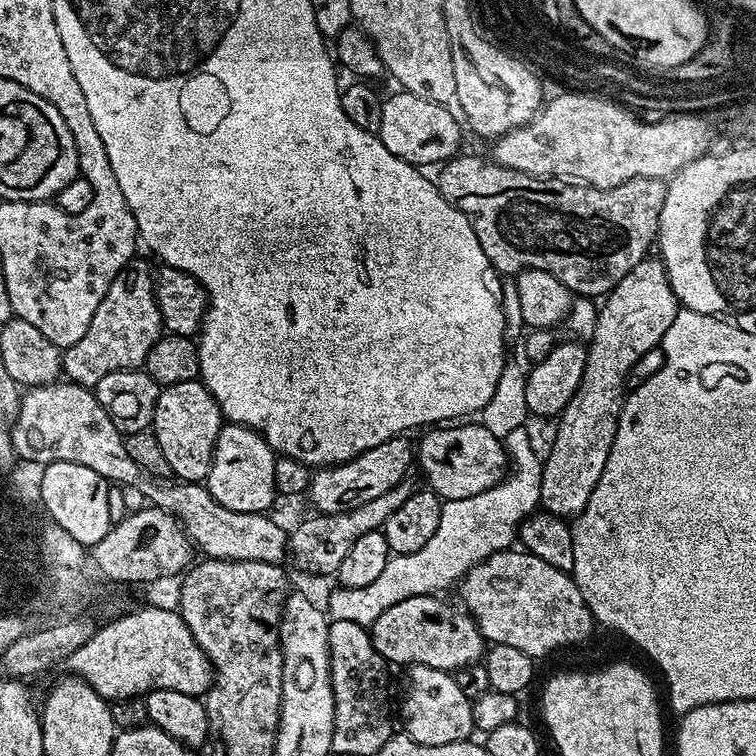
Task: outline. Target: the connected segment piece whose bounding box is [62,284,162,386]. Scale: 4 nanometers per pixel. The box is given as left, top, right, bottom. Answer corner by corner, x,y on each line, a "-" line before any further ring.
111,284
107,294
98,302
98,310
90,318
86,332
62,352
62,372
73,384
94,386
106,374
137,369
143,365
149,350
161,339
156,329
156,317
143,310
139,301
120,284

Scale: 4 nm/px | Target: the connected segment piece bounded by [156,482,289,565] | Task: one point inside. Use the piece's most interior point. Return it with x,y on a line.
235,536

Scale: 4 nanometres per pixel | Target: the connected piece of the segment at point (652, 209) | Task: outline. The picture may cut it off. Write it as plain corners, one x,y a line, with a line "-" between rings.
465,154
457,155
455,158
447,161
447,163
443,165
442,171
444,171
444,173
441,174
440,180
438,179
438,187
440,193
442,194
442,198
446,198
446,202
450,202
452,205
454,205
454,207
456,207
457,210
459,210
459,212
463,214
465,219
467,219
469,223
472,224
472,229
474,230
474,234
478,238
478,242
482,246
482,250
484,251
484,253
488,255
489,265
495,268
497,273
505,274
504,272
508,272
511,270
512,264
524,264
520,266
523,266
525,269
528,270
546,272
553,281
561,280
561,282
564,283
565,286
568,287
570,291
576,292
572,294
579,294
581,297
584,298
600,298
603,297
605,293
609,291
609,289
611,289
612,285
615,284
617,280
621,280
621,278
624,275
626,275
629,268
634,267
639,260
645,259
647,252
644,251
646,251
647,248
651,246
651,244
653,247
654,241
657,239
658,233
660,231
660,215
662,214
662,210
664,209
664,199
666,198
666,194
668,193
667,183
665,183
663,179
656,179
654,177
636,176
634,177
634,179
626,180
621,184
619,184
618,186
614,186
613,188
594,188
583,182
569,182
567,179
564,178
545,178
543,176
537,176
530,172
519,172
518,170
514,170
513,168
503,168
500,164
497,164
495,162
489,162
489,164
487,164
486,161
479,160
479,158
476,156
464,156
464,155

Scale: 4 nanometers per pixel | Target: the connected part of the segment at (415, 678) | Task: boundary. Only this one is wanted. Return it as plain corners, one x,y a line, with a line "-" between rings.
413,663
408,672
408,693
400,704
404,719
403,731
419,744
453,744
455,740
468,740
468,731
474,728
474,712
464,701
464,694
449,673
422,663

